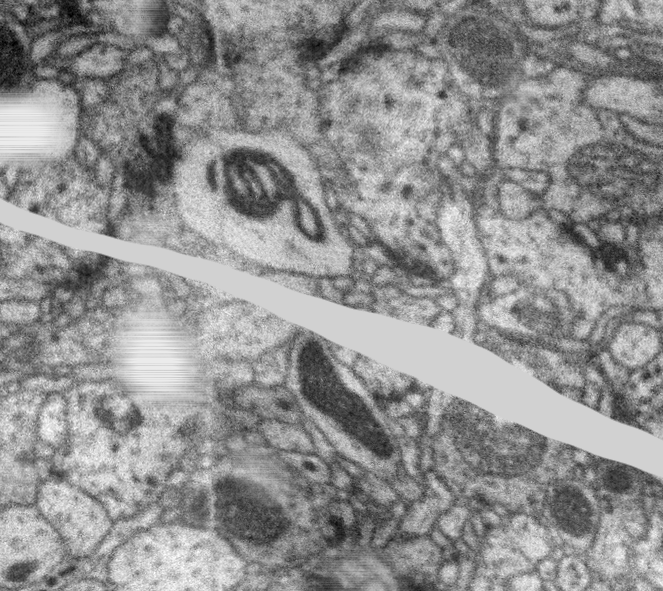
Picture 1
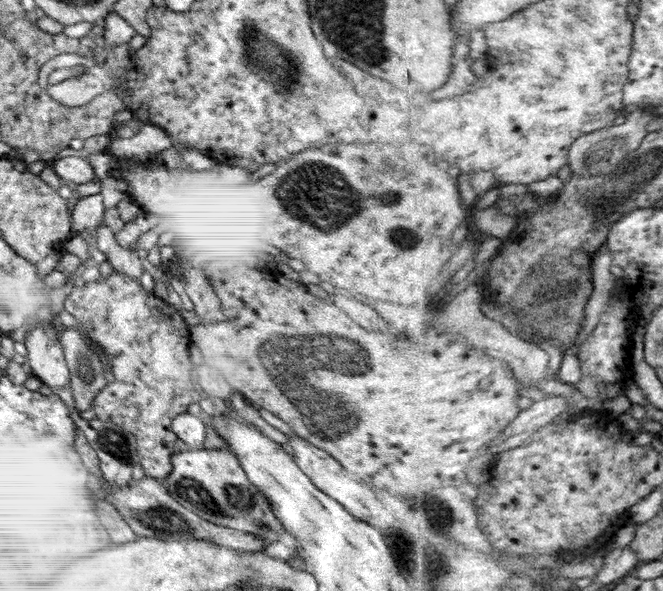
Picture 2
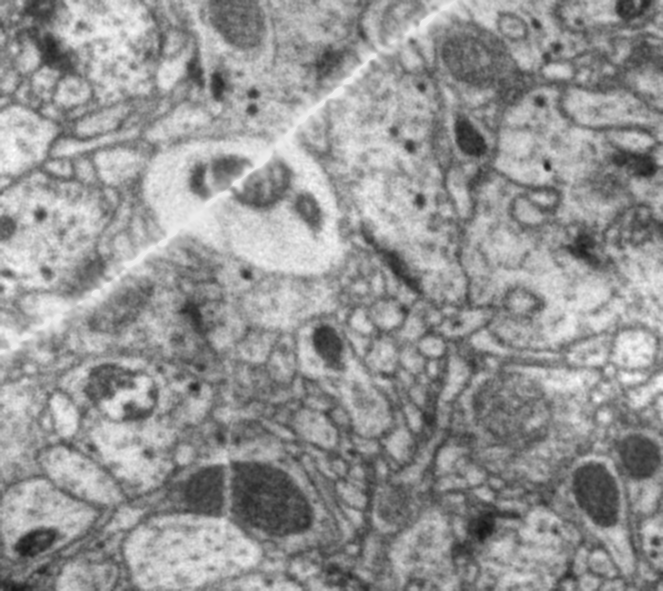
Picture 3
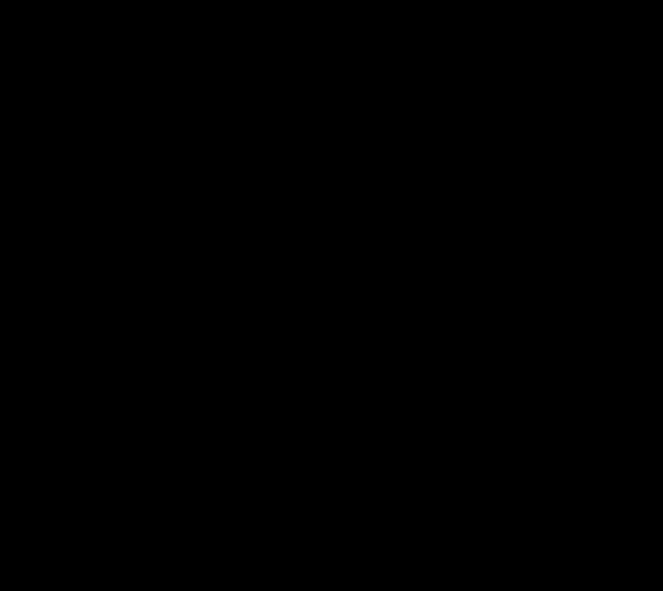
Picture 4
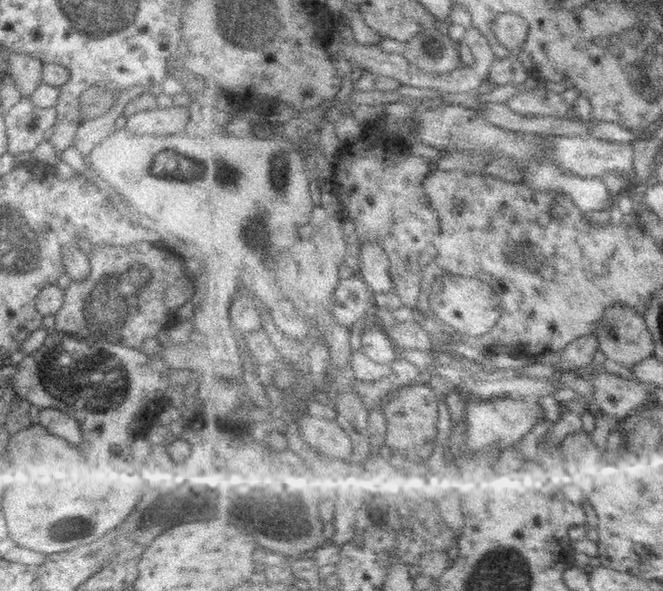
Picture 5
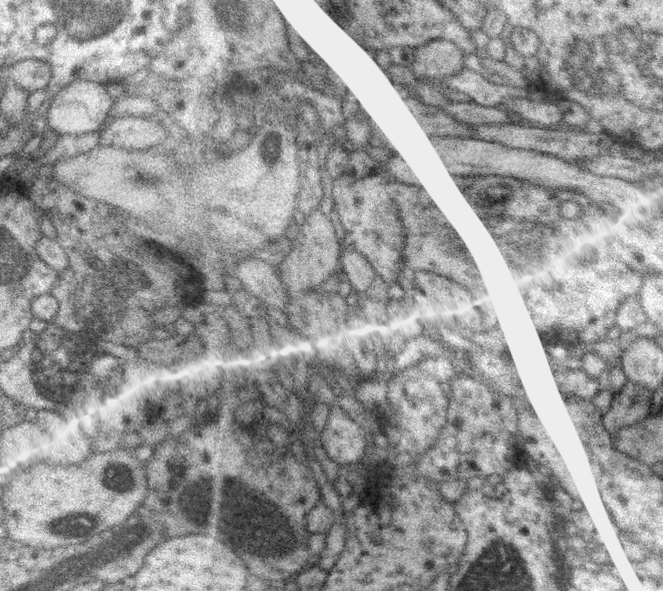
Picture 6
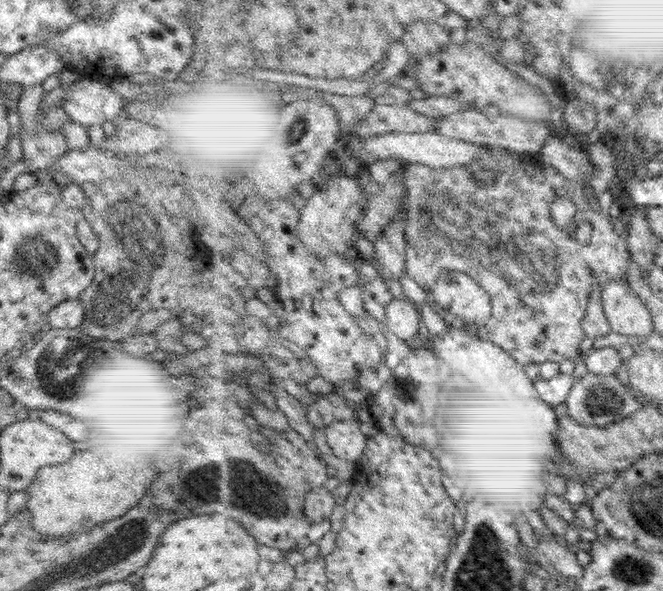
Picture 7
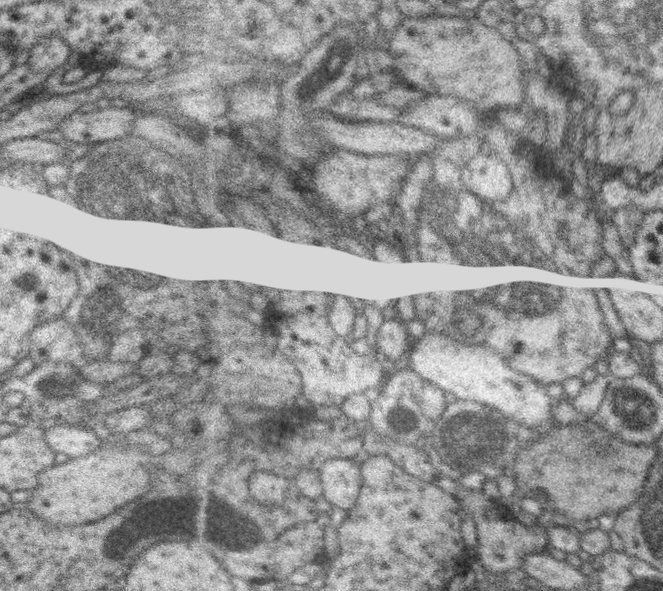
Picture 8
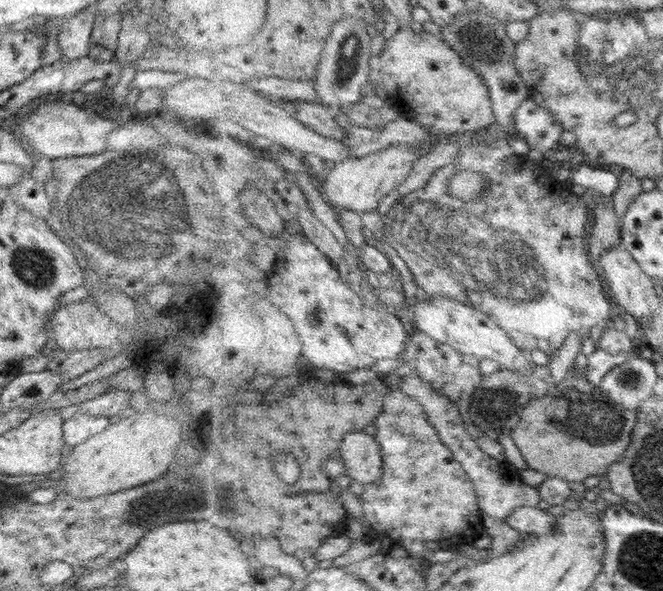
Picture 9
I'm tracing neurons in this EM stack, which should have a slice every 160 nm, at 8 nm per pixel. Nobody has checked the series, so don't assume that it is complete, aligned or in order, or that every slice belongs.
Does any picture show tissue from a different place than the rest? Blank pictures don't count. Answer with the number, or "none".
2

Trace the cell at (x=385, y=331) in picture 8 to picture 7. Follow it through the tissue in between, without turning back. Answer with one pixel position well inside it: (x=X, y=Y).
(x=404, y=319)

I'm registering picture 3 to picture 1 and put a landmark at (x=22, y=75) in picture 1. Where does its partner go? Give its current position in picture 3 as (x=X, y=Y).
(x=7, y=109)

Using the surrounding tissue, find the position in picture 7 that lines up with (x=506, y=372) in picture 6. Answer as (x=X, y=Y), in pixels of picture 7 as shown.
(x=495, y=373)

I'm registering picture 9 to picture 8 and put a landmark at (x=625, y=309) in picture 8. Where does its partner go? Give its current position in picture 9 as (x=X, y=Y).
(x=624, y=295)

